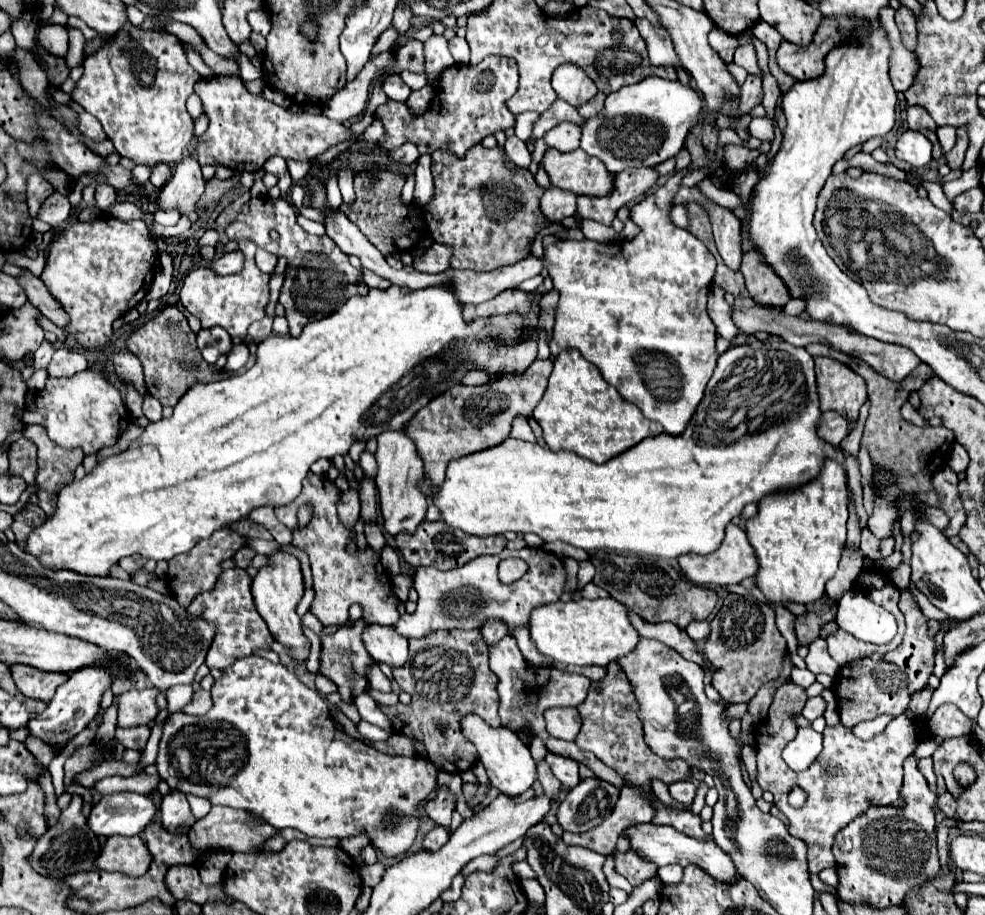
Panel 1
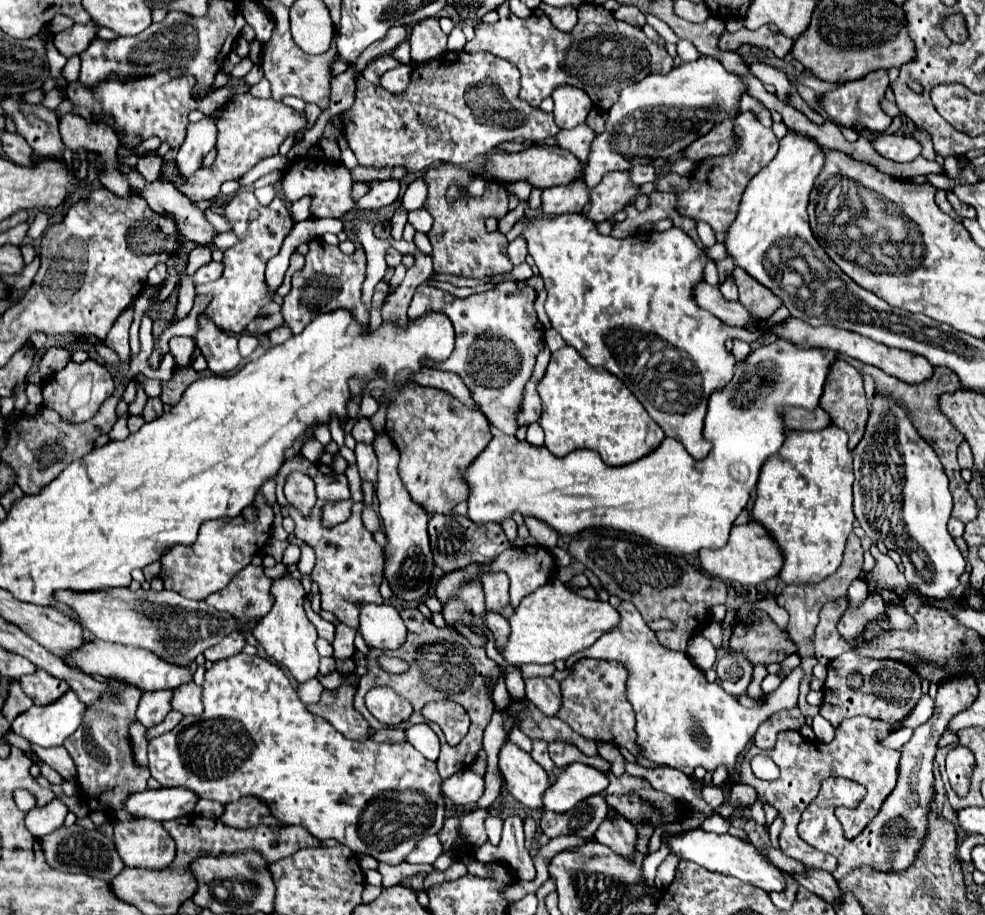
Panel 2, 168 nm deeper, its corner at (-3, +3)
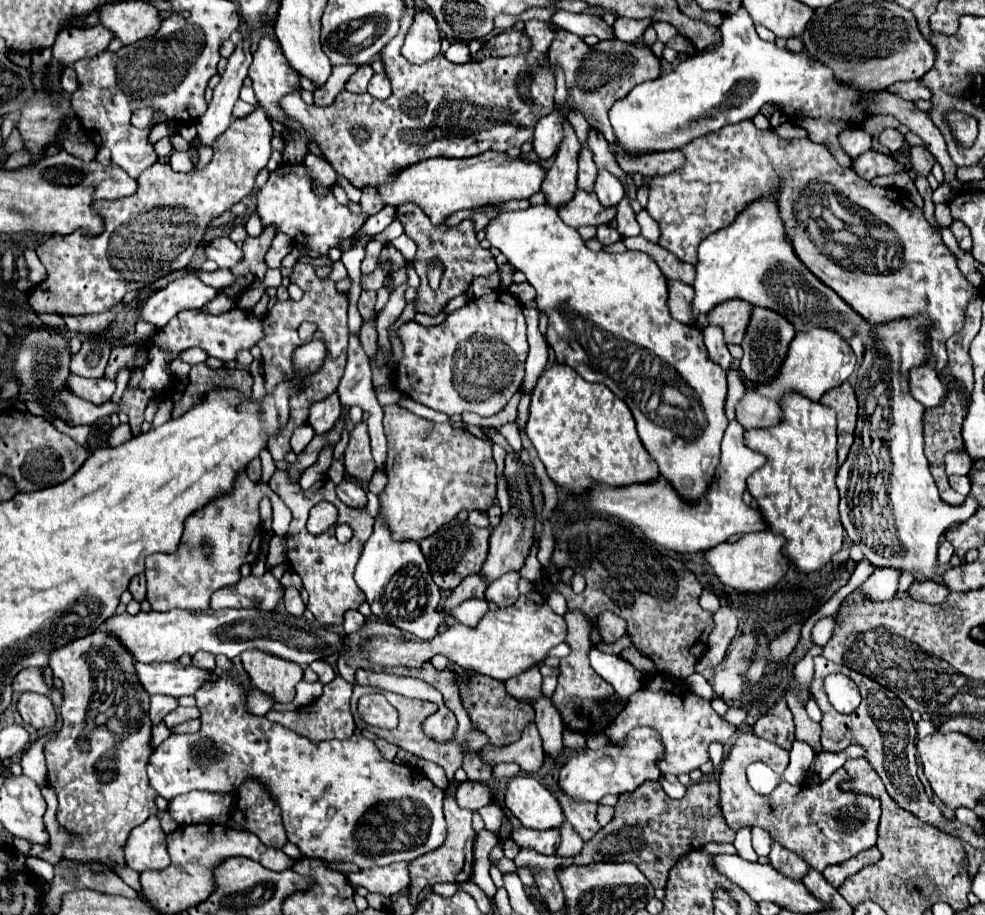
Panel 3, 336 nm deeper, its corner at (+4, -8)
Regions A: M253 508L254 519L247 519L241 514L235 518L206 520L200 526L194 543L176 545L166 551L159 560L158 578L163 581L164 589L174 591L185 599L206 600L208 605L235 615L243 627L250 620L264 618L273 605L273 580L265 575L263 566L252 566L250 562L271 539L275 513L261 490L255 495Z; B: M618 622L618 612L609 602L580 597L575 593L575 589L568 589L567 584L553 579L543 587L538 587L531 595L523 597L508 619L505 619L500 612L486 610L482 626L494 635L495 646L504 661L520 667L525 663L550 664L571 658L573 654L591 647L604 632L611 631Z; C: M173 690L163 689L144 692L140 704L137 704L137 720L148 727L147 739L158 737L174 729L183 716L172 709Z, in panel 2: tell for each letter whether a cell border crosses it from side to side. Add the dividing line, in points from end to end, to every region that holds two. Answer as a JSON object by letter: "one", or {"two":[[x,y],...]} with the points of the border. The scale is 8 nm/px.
{"A":{"two":[[250,565],[242,568],[223,588],[213,592],[204,599]]},"B":{"two":[[507,619],[508,633],[498,649]]},"C":{"two":[[171,708],[160,722],[148,727]]}}

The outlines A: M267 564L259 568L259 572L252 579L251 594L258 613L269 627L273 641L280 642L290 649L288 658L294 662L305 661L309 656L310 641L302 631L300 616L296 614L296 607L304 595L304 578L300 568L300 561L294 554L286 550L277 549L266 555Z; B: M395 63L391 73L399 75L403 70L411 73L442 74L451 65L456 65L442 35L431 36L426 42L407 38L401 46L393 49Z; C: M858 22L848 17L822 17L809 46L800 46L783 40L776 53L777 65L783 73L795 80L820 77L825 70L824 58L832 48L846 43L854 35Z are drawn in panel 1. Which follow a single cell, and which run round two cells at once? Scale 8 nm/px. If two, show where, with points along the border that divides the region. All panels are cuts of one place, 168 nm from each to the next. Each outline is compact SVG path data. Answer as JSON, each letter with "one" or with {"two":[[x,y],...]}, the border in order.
{"A":"one","B":{"two":[[424,42],[423,54],[426,72]]},"C":"one"}

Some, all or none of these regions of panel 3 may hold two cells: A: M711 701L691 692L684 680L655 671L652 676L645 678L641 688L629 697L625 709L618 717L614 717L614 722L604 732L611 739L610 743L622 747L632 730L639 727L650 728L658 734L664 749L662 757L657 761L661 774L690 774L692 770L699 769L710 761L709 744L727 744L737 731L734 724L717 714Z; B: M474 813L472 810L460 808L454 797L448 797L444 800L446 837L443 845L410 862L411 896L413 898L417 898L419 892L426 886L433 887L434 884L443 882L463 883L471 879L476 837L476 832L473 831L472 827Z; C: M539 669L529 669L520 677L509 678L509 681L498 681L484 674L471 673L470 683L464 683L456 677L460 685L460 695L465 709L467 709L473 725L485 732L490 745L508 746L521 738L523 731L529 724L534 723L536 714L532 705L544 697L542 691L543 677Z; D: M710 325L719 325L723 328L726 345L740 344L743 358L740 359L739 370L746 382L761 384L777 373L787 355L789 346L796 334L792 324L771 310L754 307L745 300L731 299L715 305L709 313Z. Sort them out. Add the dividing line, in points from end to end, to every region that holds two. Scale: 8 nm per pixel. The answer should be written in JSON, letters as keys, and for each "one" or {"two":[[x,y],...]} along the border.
{"A":"one","B":"one","C":{"two":[[504,683],[505,691],[510,696],[515,700],[531,705]]},"D":{"two":[[754,307],[748,326],[740,344]]}}

